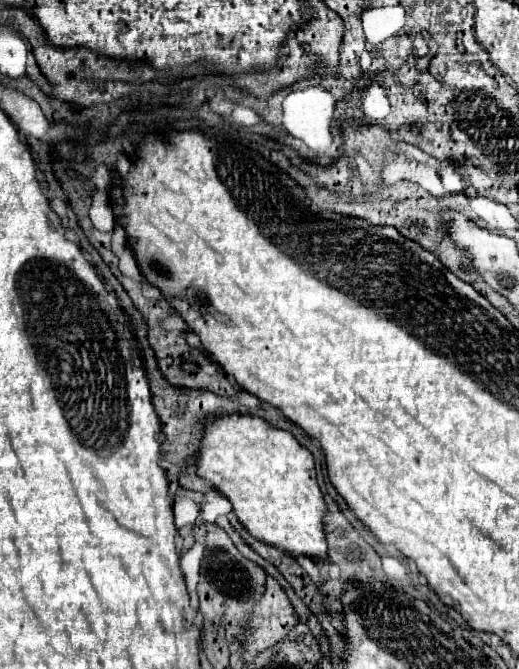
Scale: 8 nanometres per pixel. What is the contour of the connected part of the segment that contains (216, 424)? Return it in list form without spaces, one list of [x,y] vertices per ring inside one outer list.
[[[212,414],[210,422],[206,422],[202,430],[202,440],[196,456],[196,474],[208,480],[232,502],[238,520],[246,530],[250,530],[254,538],[284,552],[296,552],[310,558],[326,556],[326,536],[322,524],[322,518],[326,516],[326,504],[316,482],[314,458],[304,446],[298,444],[290,432],[278,430],[266,420],[250,414]]]

